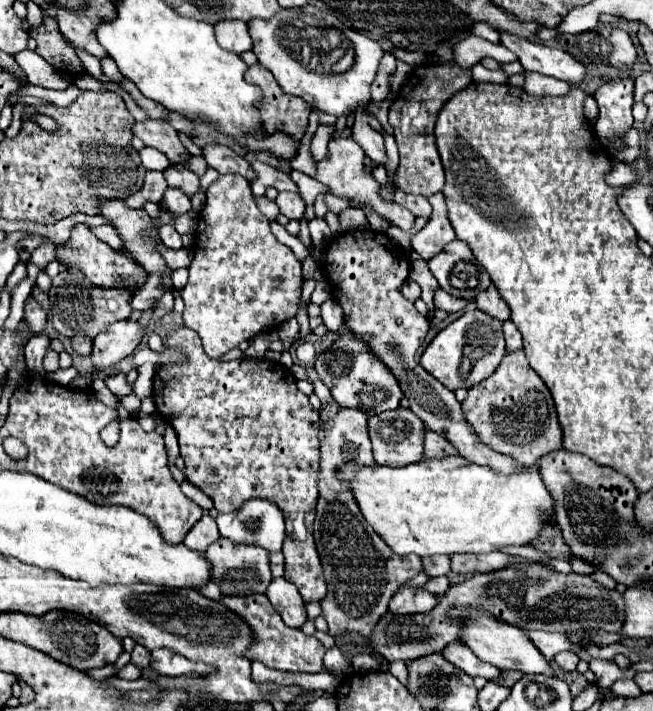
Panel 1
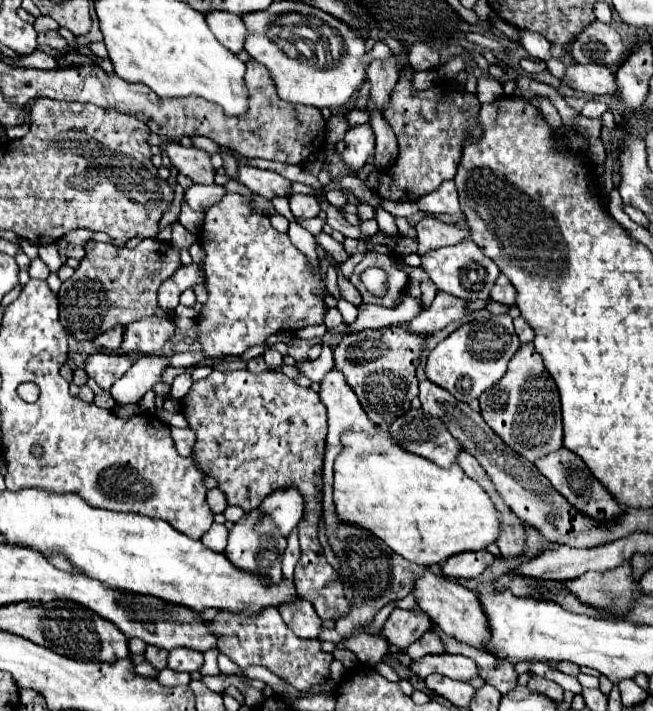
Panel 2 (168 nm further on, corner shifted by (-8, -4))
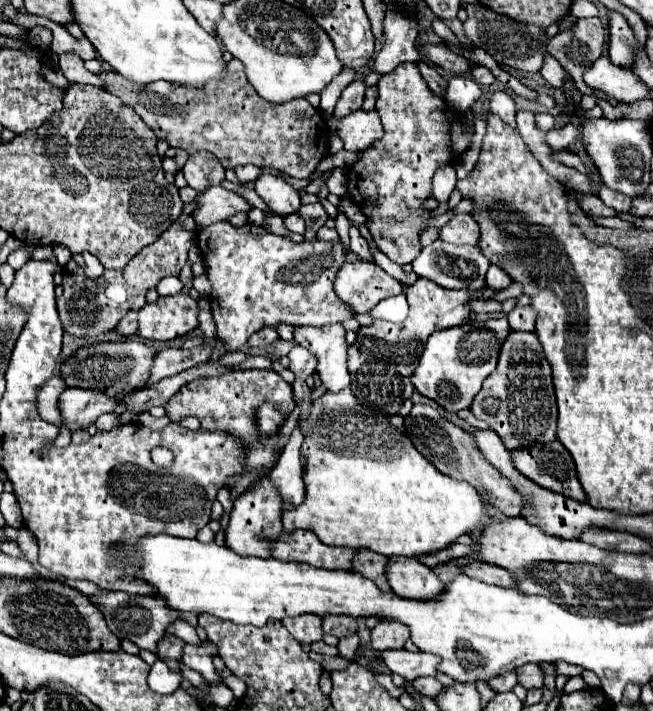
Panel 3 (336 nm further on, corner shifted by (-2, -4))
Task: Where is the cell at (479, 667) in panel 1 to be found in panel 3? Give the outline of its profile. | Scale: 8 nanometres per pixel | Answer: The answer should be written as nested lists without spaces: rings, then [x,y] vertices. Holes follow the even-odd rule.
[[[396,649],[396,651],[384,651],[380,653],[382,661],[386,661],[386,667],[392,673],[398,673],[406,681],[412,681],[422,675],[434,675],[436,667],[440,663],[440,657],[430,655],[430,653],[410,653],[406,649]]]

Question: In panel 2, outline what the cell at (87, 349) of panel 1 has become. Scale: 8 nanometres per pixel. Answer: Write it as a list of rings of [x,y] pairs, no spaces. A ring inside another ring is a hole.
[[[116,327],[112,331],[106,331],[102,335],[98,335],[92,343],[100,349],[118,349],[120,347],[120,337],[122,337],[122,331],[124,327]]]

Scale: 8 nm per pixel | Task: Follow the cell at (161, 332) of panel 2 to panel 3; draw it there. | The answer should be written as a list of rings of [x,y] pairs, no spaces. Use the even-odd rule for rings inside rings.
[[[178,293],[178,295],[168,295],[168,297],[160,297],[156,303],[146,303],[140,309],[138,315],[138,335],[142,339],[150,339],[150,341],[170,341],[176,337],[182,337],[186,333],[190,333],[192,329],[198,327],[198,301],[194,301],[188,293]]]

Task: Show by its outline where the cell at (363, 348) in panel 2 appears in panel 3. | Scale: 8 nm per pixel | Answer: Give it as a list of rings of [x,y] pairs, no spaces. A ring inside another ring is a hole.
[[[418,279],[414,285],[406,287],[406,297],[408,297],[408,305],[410,305],[410,311],[408,311],[408,317],[406,321],[402,323],[390,323],[390,321],[374,321],[372,327],[364,327],[360,333],[358,333],[358,339],[352,347],[348,347],[348,371],[350,371],[350,379],[352,379],[352,391],[354,395],[358,397],[358,401],[364,405],[364,407],[370,407],[370,409],[376,409],[376,411],[382,411],[386,415],[396,415],[400,405],[410,399],[412,391],[414,391],[414,385],[410,381],[410,375],[414,371],[414,367],[418,365],[418,359],[424,351],[424,345],[428,341],[428,337],[436,331],[442,331],[442,329],[450,329],[450,327],[456,327],[456,325],[464,325],[468,321],[472,321],[472,309],[470,309],[470,301],[472,299],[490,299],[496,291],[492,291],[490,287],[484,287],[480,291],[452,291],[452,289],[442,289],[440,285],[432,283],[430,279]],[[374,329],[374,333],[384,333],[386,331],[386,339],[376,339],[370,335],[370,331]]]

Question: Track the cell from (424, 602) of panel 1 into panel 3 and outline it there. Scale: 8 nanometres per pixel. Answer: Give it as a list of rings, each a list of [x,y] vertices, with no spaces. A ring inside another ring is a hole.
[[[380,621],[372,633],[372,647],[374,651],[386,651],[386,649],[402,649],[404,643],[410,637],[410,629],[402,627],[398,621]]]

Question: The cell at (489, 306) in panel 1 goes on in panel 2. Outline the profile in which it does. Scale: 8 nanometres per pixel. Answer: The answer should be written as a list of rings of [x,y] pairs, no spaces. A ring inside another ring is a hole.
[[[500,275],[498,281],[496,281],[496,285],[492,287],[490,299],[492,299],[492,301],[498,301],[498,303],[504,303],[504,305],[508,305],[508,307],[512,307],[512,305],[514,305],[514,295],[516,295],[516,291],[514,291],[512,283],[510,283],[504,275]]]

